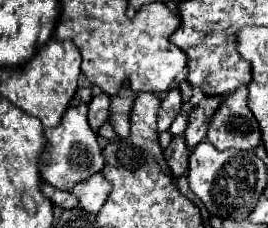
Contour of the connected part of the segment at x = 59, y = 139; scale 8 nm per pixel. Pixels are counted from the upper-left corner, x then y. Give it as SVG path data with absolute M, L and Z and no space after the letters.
M79 103L77 107L69 107L65 111L59 127L45 129L45 137L49 141L49 147L43 153L45 157L41 159L39 167L41 167L41 177L57 189L71 191L75 187L75 183L89 179L91 175L101 171L105 165L105 159L101 155L101 147L97 143L97 133L91 129L91 125L87 121L87 113L89 113L89 105Z

